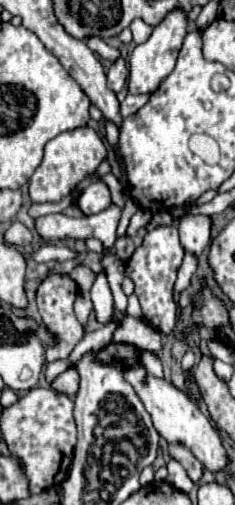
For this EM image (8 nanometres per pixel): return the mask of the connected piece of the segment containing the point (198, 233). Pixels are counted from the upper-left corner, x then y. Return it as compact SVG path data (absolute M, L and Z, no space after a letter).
M183 216L179 220L179 240L185 252L201 256L205 246L211 242L209 230L211 230L211 220L207 216Z

